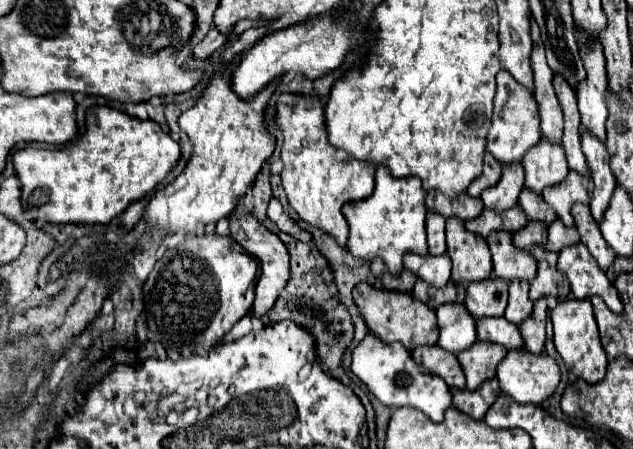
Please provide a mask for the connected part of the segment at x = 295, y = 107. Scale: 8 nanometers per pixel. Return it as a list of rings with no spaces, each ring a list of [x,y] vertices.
[[[281,93],[277,99],[277,125],[283,131],[281,181],[291,207],[309,225],[325,229],[337,239],[339,245],[345,245],[349,225],[341,213],[341,207],[345,201],[361,201],[373,193],[375,165],[353,159],[347,151],[329,145],[325,109],[317,97]]]

